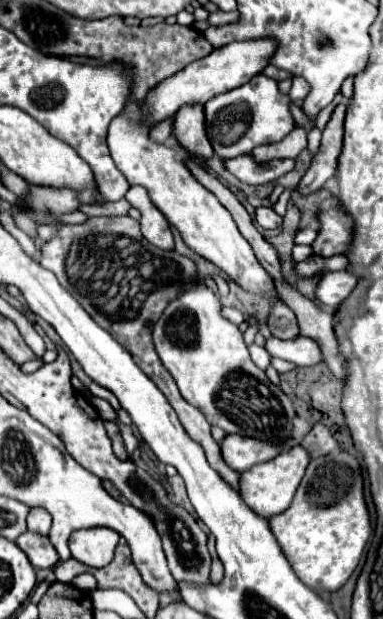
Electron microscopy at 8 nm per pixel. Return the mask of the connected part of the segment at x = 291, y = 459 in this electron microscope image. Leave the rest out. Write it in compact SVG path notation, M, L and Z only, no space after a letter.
M293 446L287 452L281 452L269 462L257 464L251 470L241 474L241 498L243 502L257 512L263 518L271 518L275 514L281 514L285 508L289 508L289 502L293 502L293 496L297 492L297 484L301 482L305 468L309 466L309 454L301 446Z

